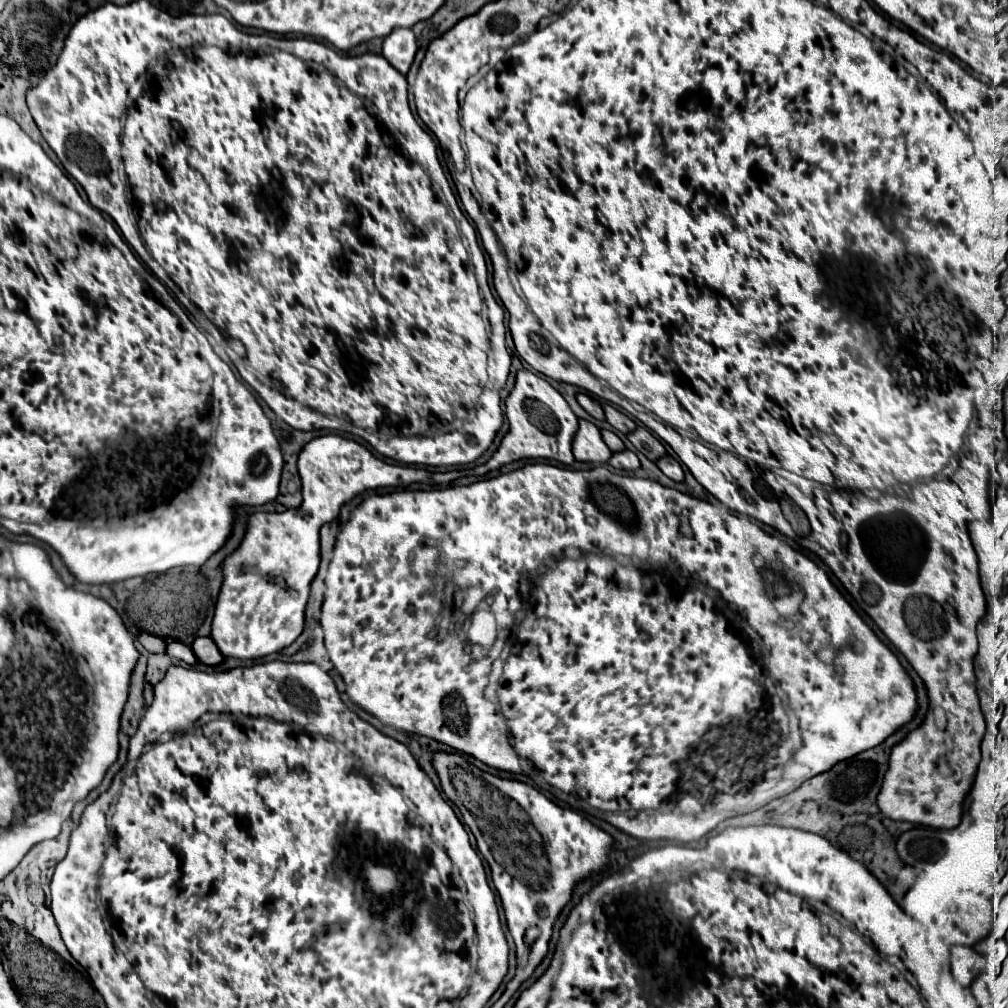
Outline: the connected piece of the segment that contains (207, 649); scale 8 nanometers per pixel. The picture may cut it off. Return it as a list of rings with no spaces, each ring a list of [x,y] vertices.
[[[198,637],[198,639],[194,641],[192,649],[194,649],[196,657],[198,657],[202,663],[206,663],[206,665],[218,665],[218,663],[222,663],[222,659],[224,659],[224,655],[220,653],[220,649],[216,647],[216,643],[214,643],[210,637]]]

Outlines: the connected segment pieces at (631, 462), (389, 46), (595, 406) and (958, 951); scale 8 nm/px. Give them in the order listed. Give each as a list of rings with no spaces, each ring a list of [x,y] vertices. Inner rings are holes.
[[[618,451],[608,459],[608,465],[612,465],[614,469],[624,469],[624,471],[634,471],[640,467],[638,457],[632,451]]]
[[[394,29],[394,33],[384,39],[382,55],[392,63],[392,67],[406,75],[416,55],[416,39],[412,29]]]
[[[580,393],[576,399],[578,399],[578,403],[582,405],[582,409],[584,409],[586,413],[590,413],[594,419],[604,421],[604,411],[602,411],[602,405],[600,405],[594,397],[590,397],[590,395],[586,395],[586,393]]]
[[[964,945],[952,947],[952,953],[950,953],[952,975],[964,987],[970,987],[970,983],[984,971],[986,963],[988,959],[978,951],[974,951],[972,947],[964,947]]]

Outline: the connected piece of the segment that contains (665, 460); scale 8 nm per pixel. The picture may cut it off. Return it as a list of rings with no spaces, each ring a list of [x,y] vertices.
[[[664,455],[660,461],[656,461],[656,465],[660,467],[660,471],[662,471],[666,477],[670,477],[670,479],[674,479],[674,481],[684,481],[684,471],[682,471],[680,463],[678,463],[674,457]]]

